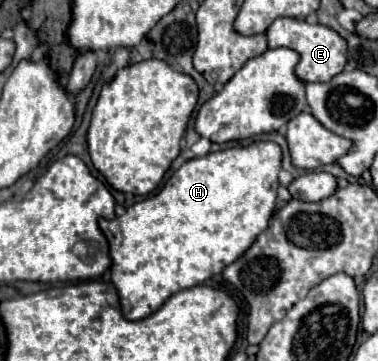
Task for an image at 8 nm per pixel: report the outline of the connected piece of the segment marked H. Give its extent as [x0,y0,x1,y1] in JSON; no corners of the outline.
[100,140,282,320]

